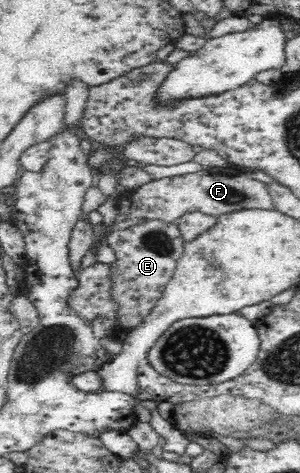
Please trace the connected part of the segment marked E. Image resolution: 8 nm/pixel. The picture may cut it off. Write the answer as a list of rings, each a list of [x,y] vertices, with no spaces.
[[[146,219],[144,223],[110,232],[107,242],[115,253],[115,261],[108,265],[110,296],[116,302],[116,324],[133,330],[156,307],[183,255],[185,239],[176,221]]]

